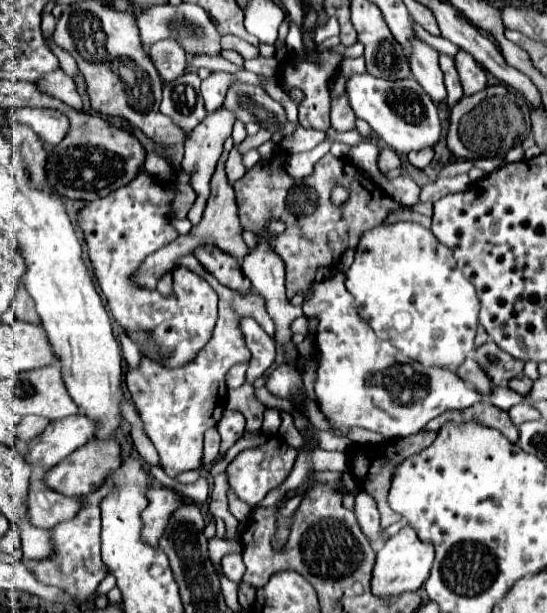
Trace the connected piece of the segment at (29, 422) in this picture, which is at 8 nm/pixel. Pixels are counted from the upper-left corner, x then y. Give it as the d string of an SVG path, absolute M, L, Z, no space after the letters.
M33 415L23 417L21 423L17 425L17 439L23 441L23 443L31 441L33 437L37 437L47 427L47 423L49 421L45 421L43 417L33 417Z

